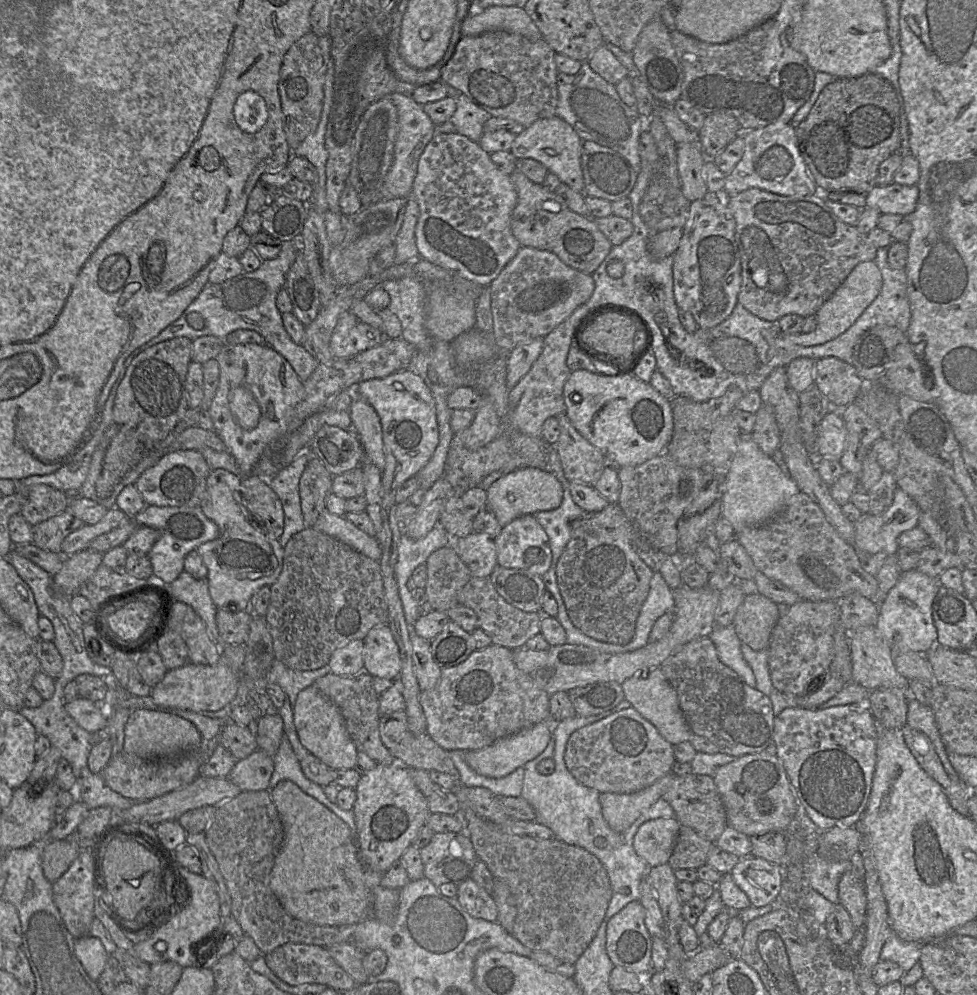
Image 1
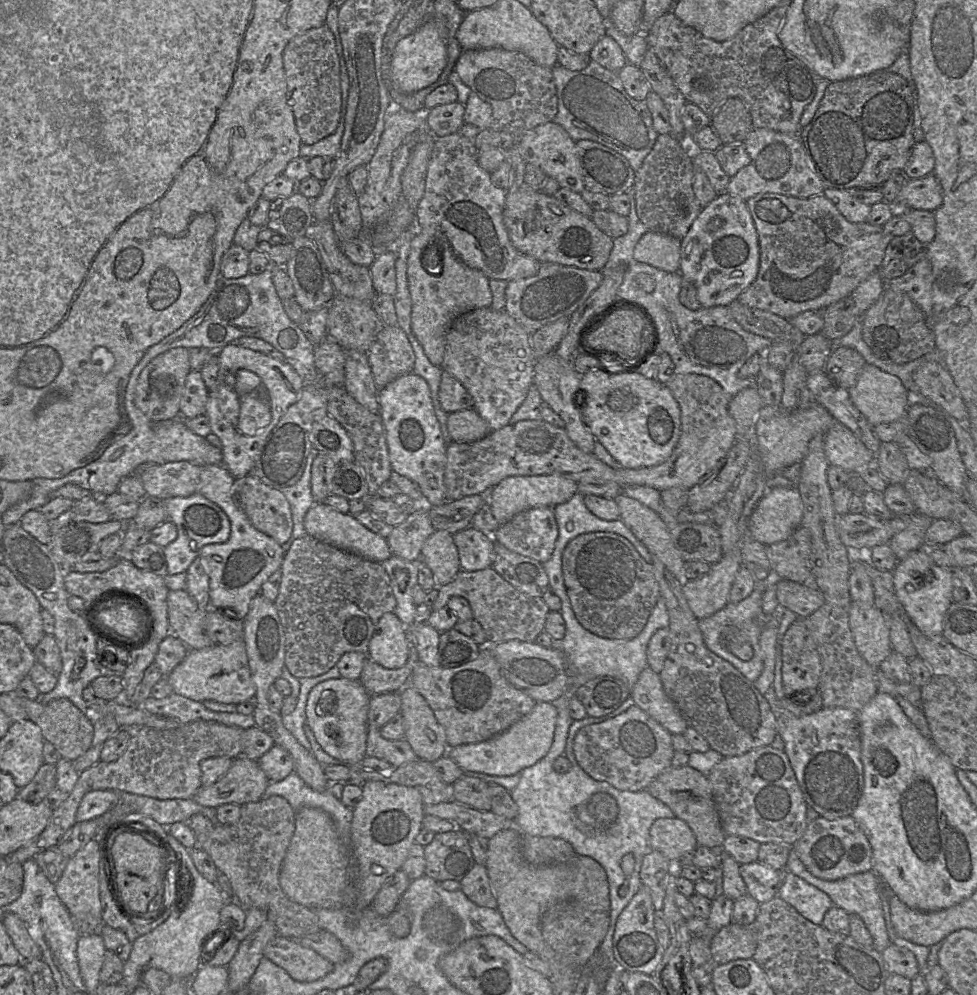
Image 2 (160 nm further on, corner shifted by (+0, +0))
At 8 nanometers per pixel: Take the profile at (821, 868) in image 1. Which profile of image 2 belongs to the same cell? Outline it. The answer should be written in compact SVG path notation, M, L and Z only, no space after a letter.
M793 847L790 848L786 871L790 871L825 892L835 906L844 909L849 915L857 914L860 916L873 938L873 948L875 950L882 953L891 945L882 908L882 881L875 872L857 873L834 881L823 880L815 877L807 870Z

